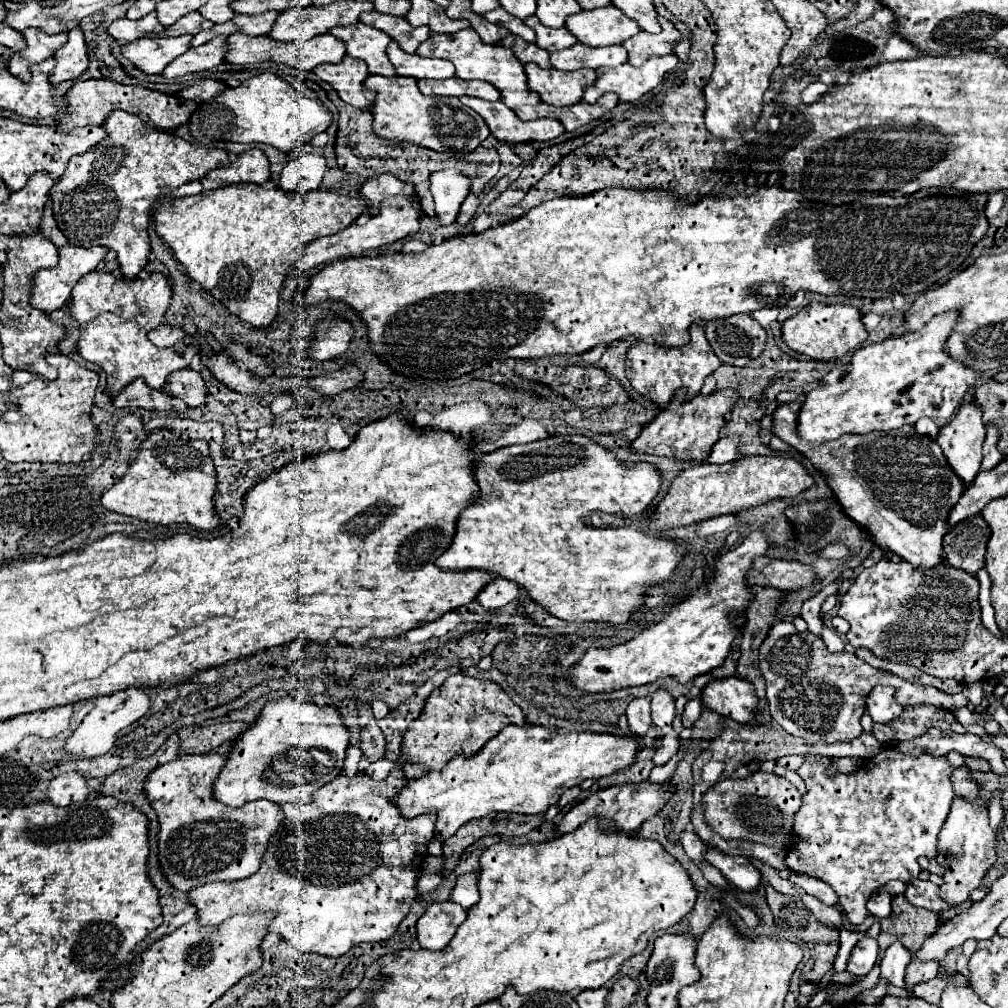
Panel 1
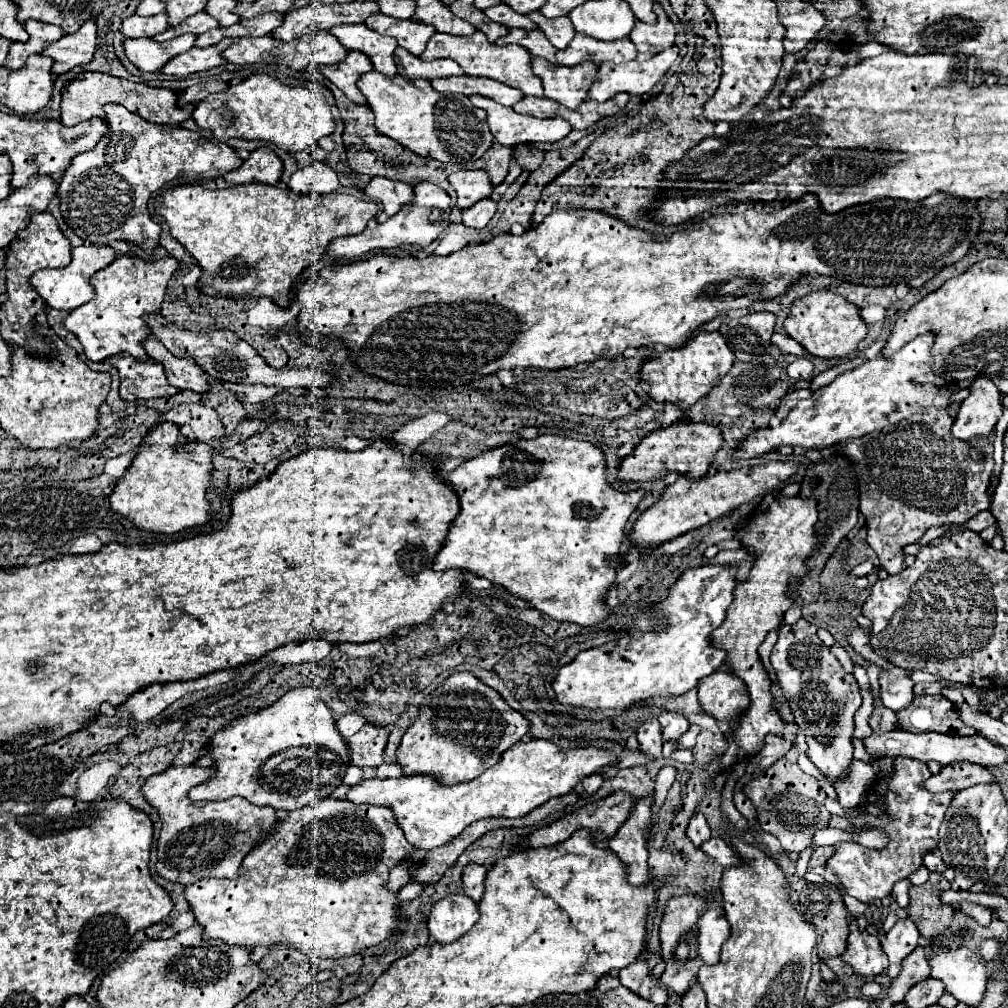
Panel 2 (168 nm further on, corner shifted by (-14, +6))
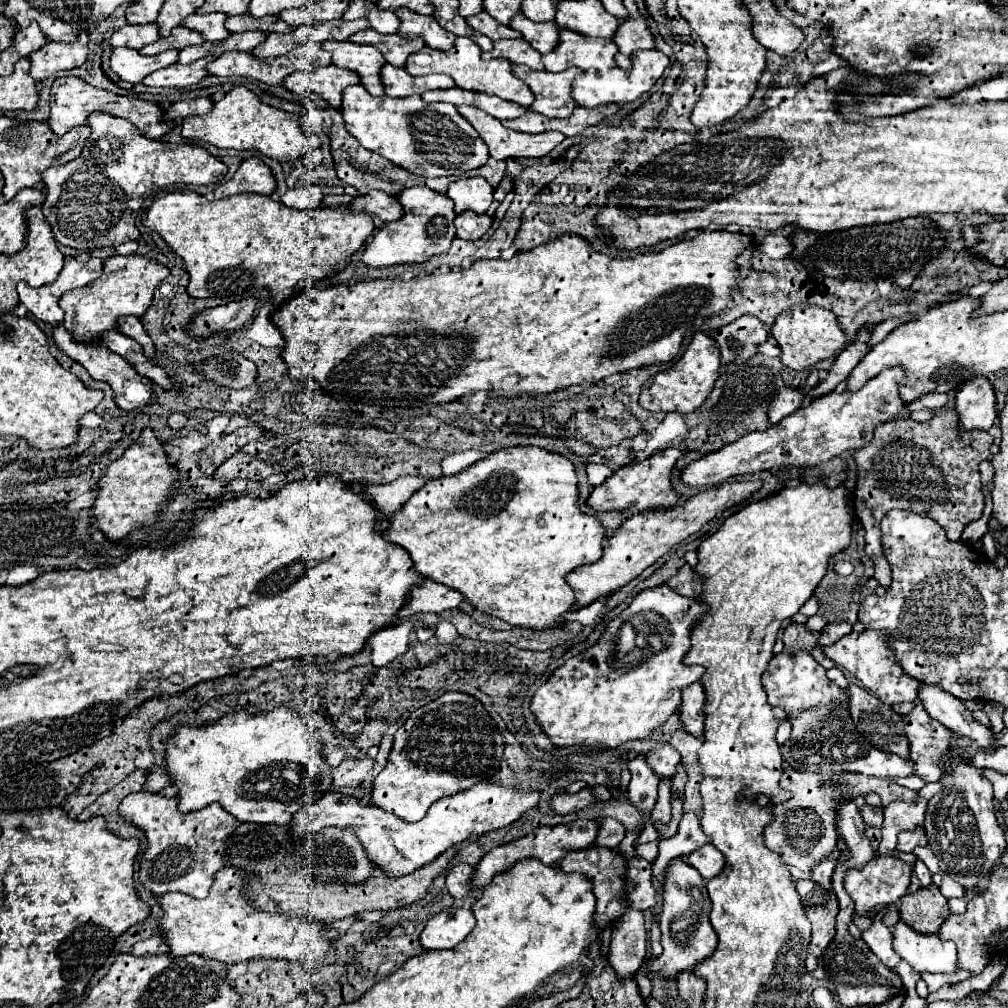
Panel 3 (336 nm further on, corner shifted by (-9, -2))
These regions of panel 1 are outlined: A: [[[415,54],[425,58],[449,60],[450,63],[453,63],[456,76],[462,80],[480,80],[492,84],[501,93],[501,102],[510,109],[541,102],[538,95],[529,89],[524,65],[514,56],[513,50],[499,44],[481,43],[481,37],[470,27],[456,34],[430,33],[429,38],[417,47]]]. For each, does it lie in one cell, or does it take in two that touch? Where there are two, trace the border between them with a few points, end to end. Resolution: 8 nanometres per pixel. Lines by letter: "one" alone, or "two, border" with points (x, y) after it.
A: one

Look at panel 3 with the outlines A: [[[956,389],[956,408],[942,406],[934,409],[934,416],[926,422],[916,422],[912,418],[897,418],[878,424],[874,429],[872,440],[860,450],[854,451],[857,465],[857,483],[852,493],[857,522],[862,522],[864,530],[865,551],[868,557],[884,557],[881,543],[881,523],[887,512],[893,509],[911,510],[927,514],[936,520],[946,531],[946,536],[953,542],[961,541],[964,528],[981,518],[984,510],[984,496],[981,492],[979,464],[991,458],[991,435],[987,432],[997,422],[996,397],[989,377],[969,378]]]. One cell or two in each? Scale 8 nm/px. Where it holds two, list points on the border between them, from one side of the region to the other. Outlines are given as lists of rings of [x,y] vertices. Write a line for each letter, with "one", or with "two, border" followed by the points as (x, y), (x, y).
A: two, border (955, 409), (958, 414), (958, 427), (960, 429), (982, 429), (986, 431)

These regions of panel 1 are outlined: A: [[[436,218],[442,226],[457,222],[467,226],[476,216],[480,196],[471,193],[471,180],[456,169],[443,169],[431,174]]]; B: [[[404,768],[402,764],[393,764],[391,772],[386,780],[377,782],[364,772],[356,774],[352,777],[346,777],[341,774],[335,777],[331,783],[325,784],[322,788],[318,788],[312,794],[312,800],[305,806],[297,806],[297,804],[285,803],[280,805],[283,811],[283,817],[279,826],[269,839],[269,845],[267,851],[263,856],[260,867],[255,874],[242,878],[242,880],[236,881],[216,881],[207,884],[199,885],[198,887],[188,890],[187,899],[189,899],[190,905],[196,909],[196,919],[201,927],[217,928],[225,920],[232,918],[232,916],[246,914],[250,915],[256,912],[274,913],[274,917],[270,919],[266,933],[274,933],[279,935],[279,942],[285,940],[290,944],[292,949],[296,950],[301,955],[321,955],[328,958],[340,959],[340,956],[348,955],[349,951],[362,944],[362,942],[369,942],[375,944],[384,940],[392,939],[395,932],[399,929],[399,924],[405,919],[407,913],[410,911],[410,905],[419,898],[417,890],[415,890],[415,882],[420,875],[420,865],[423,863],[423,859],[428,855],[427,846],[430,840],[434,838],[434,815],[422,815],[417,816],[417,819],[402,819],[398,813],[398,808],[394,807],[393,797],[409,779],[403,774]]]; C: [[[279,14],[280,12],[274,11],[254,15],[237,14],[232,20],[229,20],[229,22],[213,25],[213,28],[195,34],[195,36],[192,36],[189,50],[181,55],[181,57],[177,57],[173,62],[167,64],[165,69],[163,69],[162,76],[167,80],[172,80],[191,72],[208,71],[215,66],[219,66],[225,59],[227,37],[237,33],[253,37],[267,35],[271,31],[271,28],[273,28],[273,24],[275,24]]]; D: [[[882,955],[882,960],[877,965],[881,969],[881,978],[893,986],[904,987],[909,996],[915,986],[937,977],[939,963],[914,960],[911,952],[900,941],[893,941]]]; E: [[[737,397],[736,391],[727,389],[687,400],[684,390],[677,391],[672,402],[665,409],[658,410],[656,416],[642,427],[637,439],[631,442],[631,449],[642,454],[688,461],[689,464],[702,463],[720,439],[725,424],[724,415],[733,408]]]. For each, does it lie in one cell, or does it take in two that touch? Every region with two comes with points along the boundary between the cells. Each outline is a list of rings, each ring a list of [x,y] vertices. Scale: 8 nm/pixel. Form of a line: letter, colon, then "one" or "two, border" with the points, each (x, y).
A: two, border (470, 193), (460, 205), (455, 221)
B: one
C: two, border (226, 37), (222, 34), (215, 35), (207, 42), (190, 47)
D: two, border (912, 958), (904, 968), (904, 986)
E: one

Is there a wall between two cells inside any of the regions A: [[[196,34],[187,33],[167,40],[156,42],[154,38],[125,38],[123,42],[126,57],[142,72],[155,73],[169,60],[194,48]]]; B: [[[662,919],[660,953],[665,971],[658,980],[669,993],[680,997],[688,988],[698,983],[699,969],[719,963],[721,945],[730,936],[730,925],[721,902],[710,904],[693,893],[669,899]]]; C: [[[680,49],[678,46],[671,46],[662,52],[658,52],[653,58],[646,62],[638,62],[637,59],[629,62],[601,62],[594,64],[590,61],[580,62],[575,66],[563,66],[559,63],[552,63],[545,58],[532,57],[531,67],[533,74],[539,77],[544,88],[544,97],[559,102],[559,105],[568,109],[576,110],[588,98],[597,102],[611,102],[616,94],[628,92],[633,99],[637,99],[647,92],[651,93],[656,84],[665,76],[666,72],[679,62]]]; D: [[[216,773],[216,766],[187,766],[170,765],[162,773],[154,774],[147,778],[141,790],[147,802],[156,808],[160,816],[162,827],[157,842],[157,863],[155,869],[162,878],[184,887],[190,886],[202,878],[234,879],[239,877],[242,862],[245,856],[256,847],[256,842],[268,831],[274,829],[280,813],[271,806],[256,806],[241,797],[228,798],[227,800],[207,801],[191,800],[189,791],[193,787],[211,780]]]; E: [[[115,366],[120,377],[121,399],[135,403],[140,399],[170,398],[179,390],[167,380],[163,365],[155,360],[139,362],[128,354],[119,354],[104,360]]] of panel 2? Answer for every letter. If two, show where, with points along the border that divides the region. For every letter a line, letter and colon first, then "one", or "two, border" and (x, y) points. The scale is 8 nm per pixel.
A: one
B: one
C: two, border (597, 64), (597, 73), (588, 88), (588, 97)
D: one
E: one

